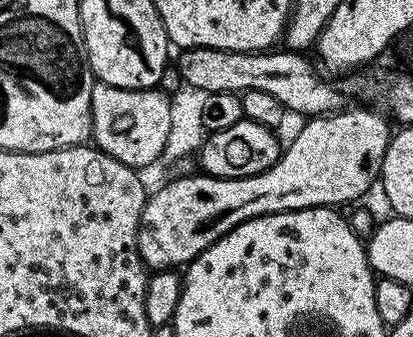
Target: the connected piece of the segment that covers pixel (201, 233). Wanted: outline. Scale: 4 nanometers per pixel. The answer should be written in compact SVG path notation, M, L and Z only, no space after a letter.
M356 105L351 109L337 111L331 115L317 115L309 118L308 123L296 135L296 140L292 144L285 146L280 153L280 159L274 161L274 165L270 165L270 169L266 169L262 173L258 173L254 177L238 177L237 179L216 179L213 175L203 173L195 173L196 175L184 175L181 179L176 177L169 178L164 188L158 190L158 193L149 195L142 209L142 217L140 218L140 228L138 229L138 253L142 257L144 266L152 271L166 271L169 269L180 269L192 262L194 257L201 255L210 245L214 245L214 241L218 241L226 233L230 233L230 229L234 229L238 225L242 225L246 221L250 221L259 215L273 215L274 213L282 213L283 211L297 211L298 209L306 209L307 207L330 207L335 208L336 203L352 203L355 199L360 199L374 184L379 180L380 170L382 169L382 161L386 157L386 149L388 148L388 140L390 138L390 130L388 131L389 120L383 114L379 115L379 110L369 109L364 105Z

